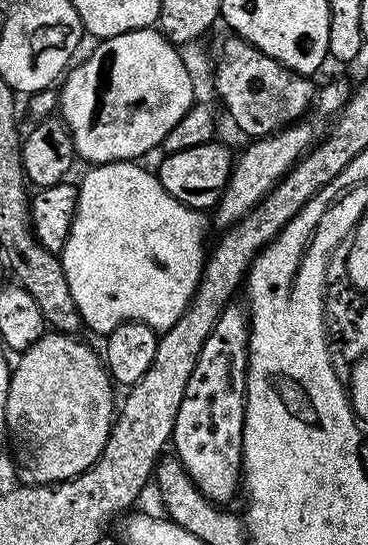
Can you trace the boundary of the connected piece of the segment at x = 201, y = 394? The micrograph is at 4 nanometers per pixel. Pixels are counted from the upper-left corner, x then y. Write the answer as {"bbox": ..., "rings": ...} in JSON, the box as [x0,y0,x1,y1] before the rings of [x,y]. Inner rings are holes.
{"bbox":[171,302,249,504],"rings":[[[238,302],[227,304],[201,348],[185,397],[178,407],[171,446],[200,493],[214,504],[227,504],[241,484],[243,428],[247,401],[249,314]]]}

